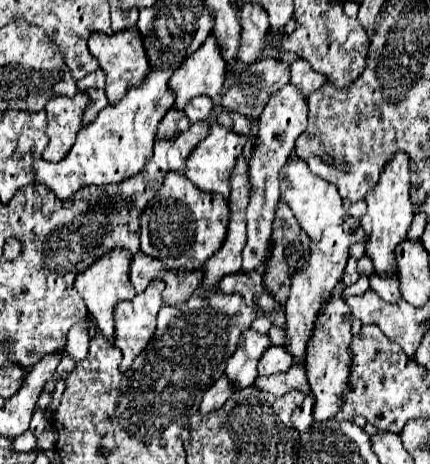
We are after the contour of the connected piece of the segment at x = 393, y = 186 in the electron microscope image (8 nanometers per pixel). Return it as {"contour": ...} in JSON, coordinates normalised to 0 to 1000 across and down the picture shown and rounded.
{"contour":[[[926,328],[888,366],[879,397],[851,418],[851,466],[837,474],[847,500],[856,504],[851,526],[851,552],[865,556],[870,578],[879,591],[916,591],[916,534],[944,517],[944,500],[963,470],[963,444],[953,435],[953,366],[949,366],[949,336],[940,328]]]}

